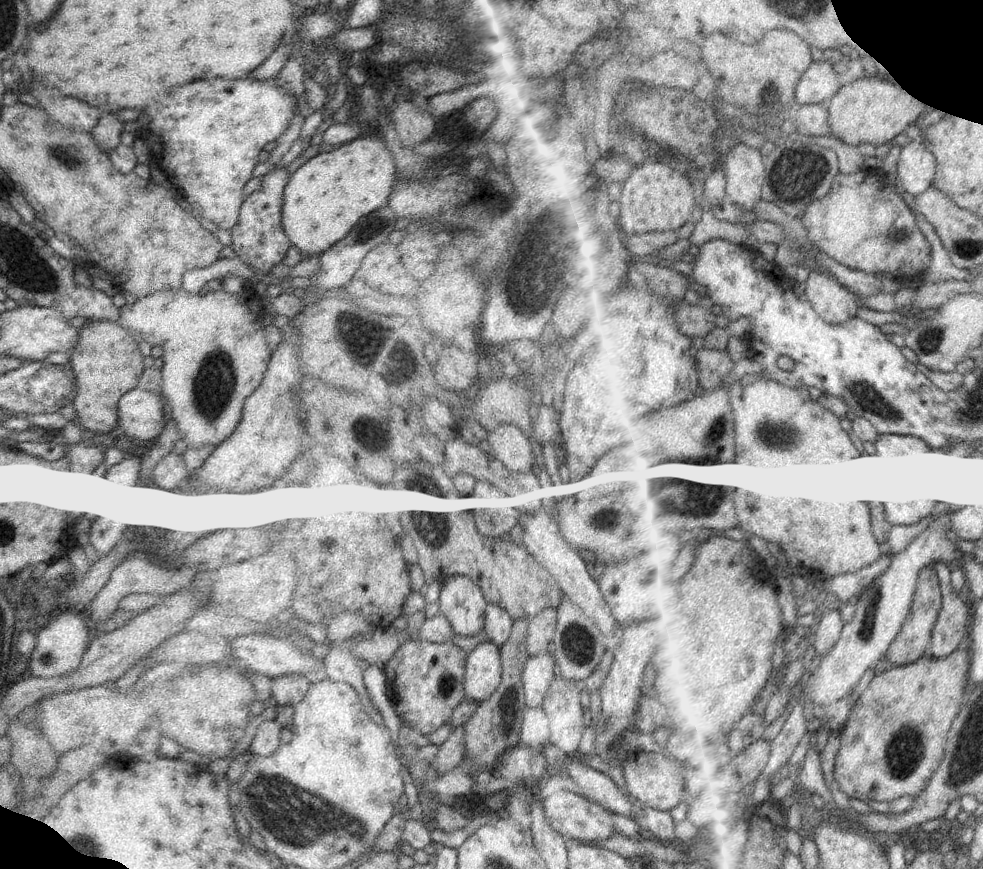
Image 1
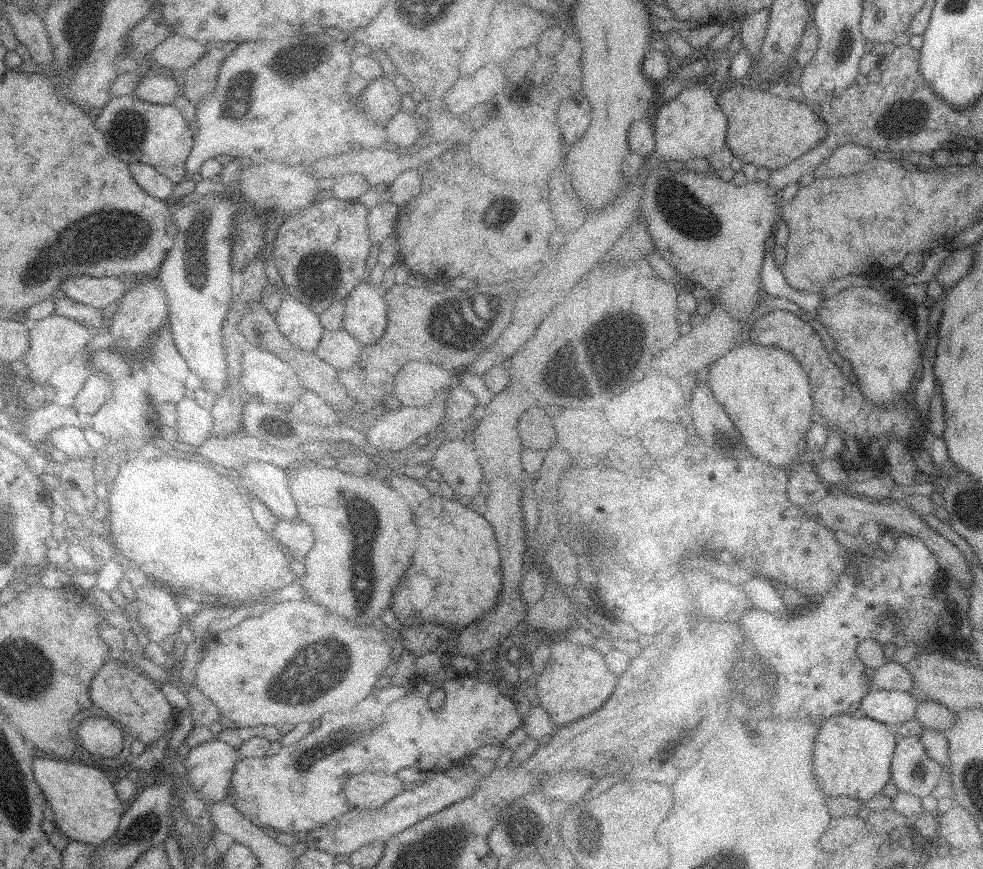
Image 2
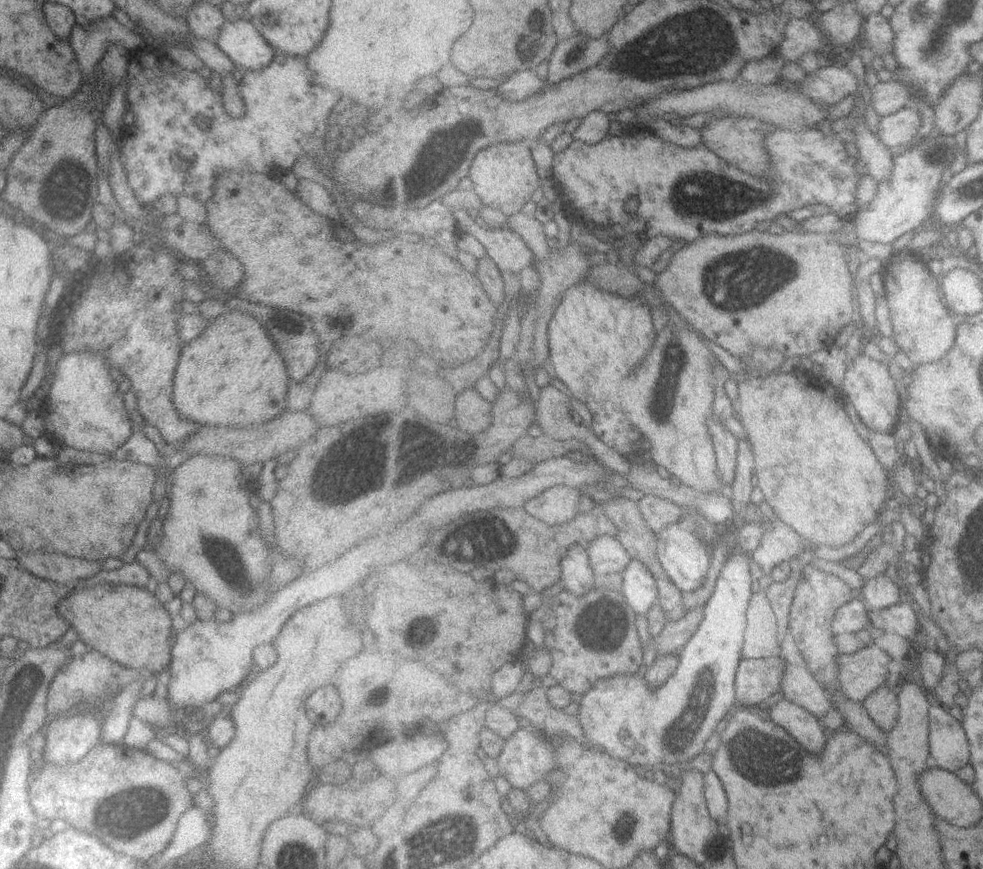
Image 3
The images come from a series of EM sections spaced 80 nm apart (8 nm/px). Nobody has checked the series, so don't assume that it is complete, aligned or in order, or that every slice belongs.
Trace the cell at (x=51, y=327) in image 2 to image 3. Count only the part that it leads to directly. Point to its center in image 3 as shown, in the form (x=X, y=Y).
(x=860, y=676)

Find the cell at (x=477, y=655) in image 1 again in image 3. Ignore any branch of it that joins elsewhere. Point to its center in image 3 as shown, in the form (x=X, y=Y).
(x=640, y=588)

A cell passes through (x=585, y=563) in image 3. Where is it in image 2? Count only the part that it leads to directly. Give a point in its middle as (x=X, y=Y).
(x=363, y=316)

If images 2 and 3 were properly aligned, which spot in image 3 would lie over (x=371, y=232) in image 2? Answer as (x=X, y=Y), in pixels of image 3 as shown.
(x=549, y=648)

